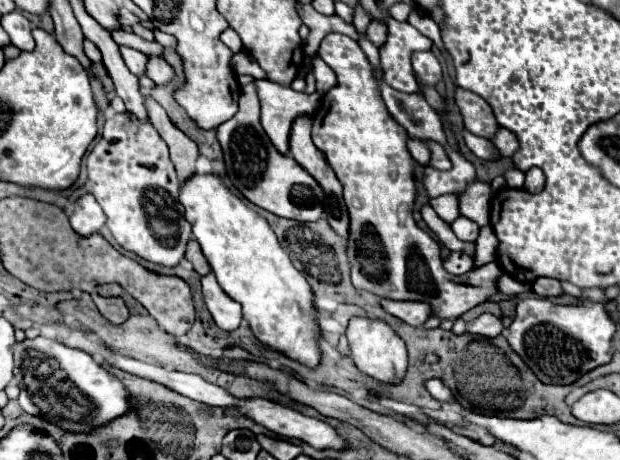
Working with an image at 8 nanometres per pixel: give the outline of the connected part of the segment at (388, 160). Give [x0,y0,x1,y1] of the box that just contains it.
[313,34,503,320]

